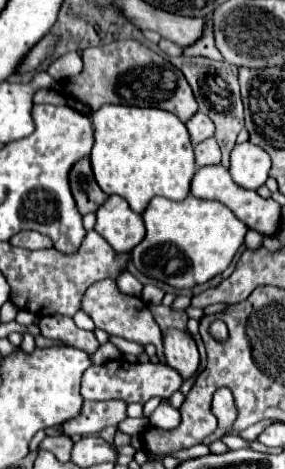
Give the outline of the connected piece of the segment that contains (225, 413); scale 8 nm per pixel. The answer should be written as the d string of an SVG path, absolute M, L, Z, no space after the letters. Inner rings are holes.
M225 387L219 388L213 395L212 412L218 419L218 428L202 444L210 445L215 440L227 434L234 423L234 412L238 412L231 391Z

